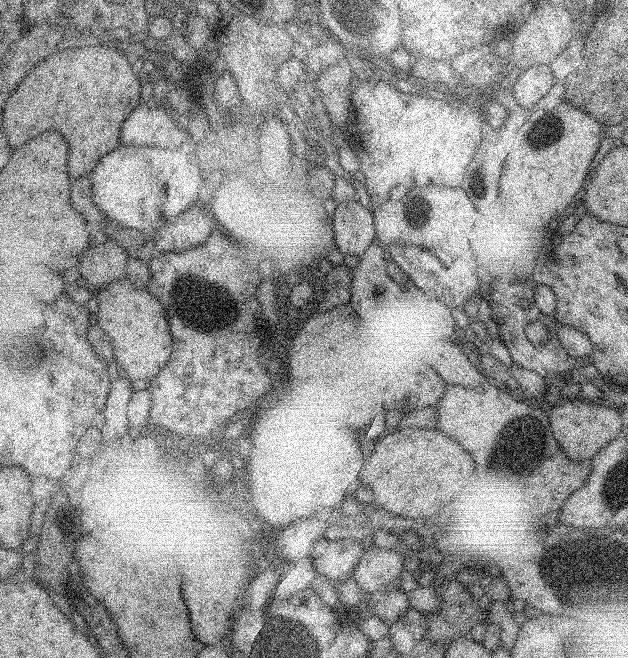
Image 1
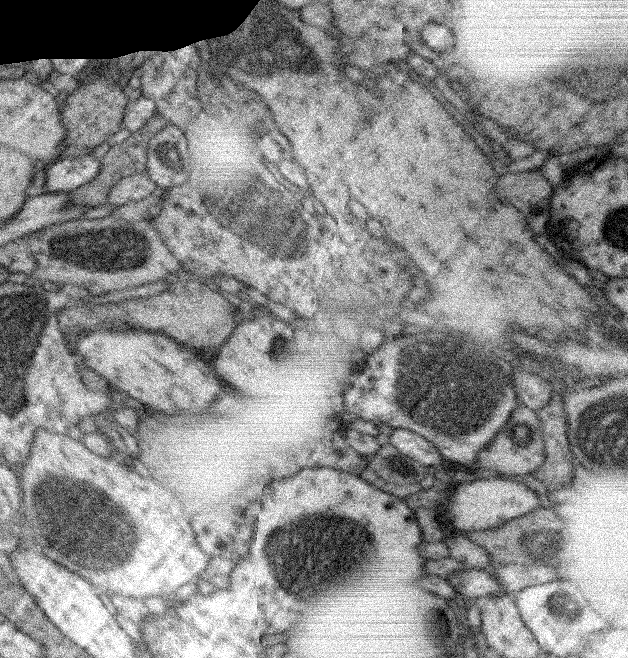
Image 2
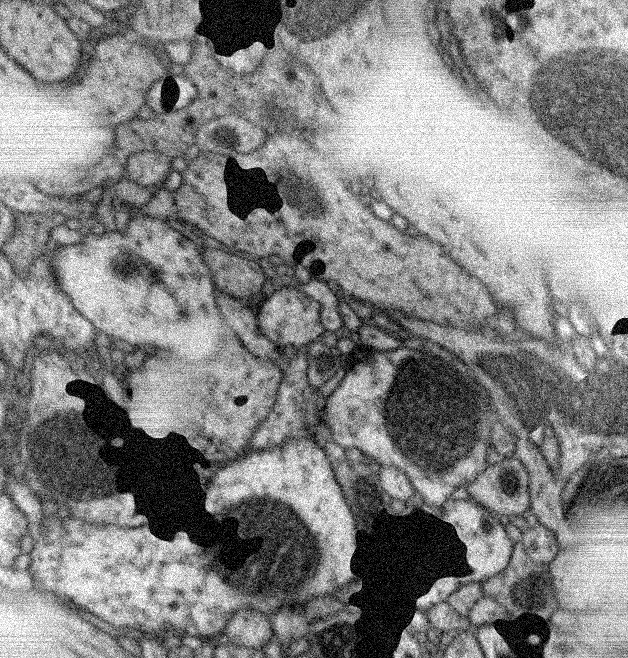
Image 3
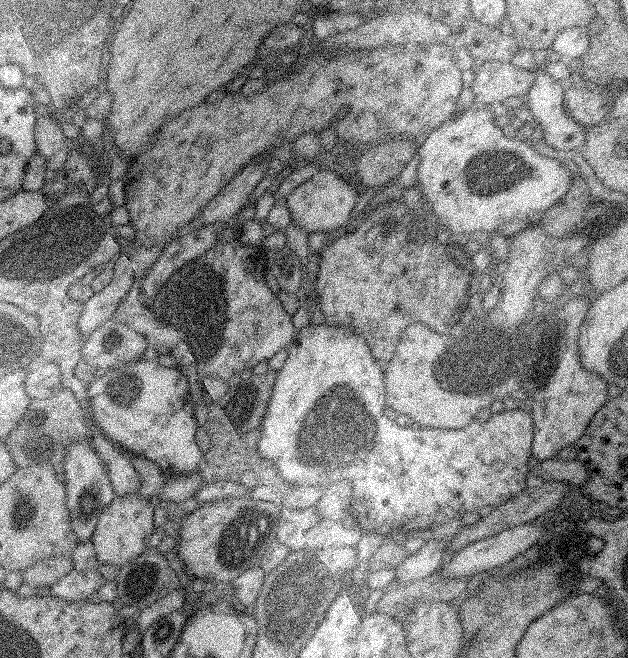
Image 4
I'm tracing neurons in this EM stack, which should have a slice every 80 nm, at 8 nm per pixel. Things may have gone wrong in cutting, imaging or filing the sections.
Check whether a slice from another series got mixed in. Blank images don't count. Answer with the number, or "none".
1

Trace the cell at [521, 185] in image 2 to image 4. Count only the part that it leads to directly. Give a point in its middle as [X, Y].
[51, 140]

